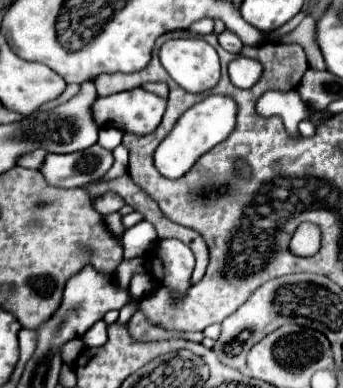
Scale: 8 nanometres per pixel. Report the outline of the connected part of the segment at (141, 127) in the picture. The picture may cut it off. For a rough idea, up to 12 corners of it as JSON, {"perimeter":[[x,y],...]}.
{"perimeter":[[143,88],[97,98],[101,128],[153,132],[167,100]]}

